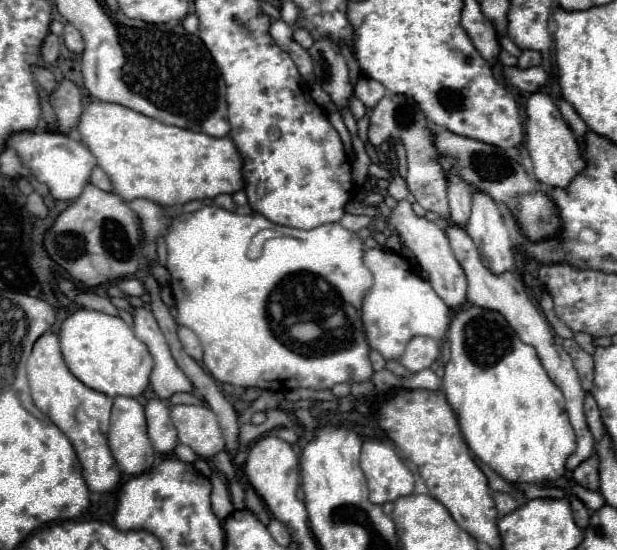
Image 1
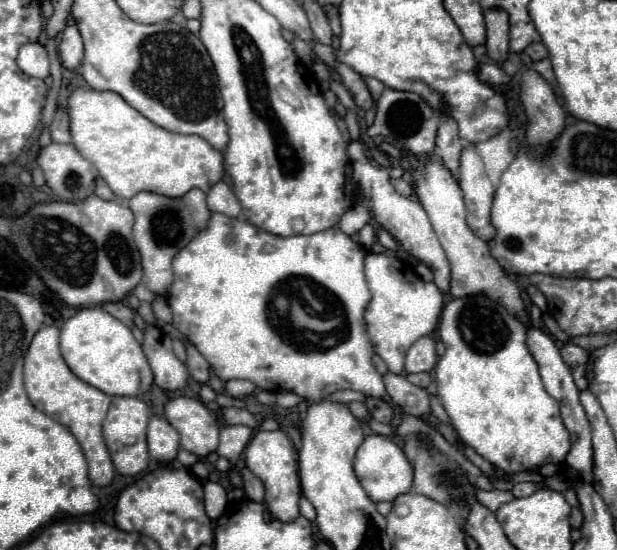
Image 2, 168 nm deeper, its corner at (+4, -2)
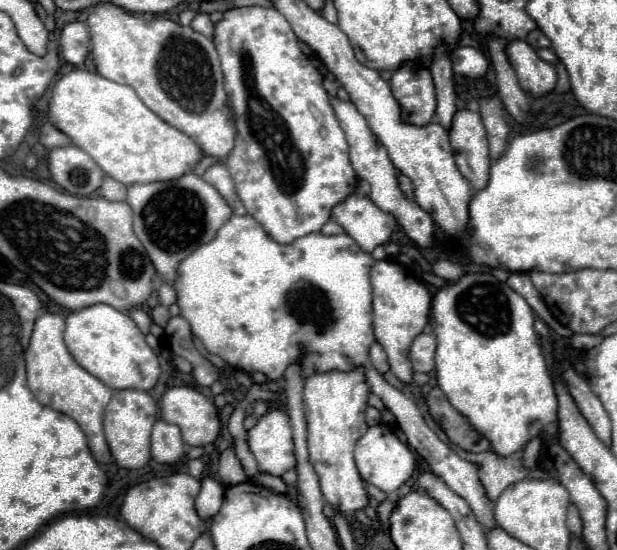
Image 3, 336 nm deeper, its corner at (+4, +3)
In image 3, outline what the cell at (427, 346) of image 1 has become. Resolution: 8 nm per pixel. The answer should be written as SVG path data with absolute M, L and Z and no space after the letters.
M420 333L410 347L410 361L414 371L430 373L434 369L434 353L436 353L436 337L432 333Z

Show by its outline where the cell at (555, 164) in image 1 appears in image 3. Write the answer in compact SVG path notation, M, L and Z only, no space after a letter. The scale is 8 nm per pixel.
M512 41L508 43L508 59L514 67L520 87L526 93L542 97L550 93L556 85L556 69L554 65L542 61L534 49L526 41Z

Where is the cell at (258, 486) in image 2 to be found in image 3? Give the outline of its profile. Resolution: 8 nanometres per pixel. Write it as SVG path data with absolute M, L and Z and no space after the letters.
M258 473L256 477L252 477L254 483L262 485L264 489L268 491L274 491L274 493L286 493L286 483L280 479L280 477L274 477L274 475L266 475L266 473Z

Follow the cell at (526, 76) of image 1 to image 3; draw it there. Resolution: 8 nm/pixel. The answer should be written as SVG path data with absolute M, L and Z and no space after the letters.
M458 47L452 51L454 73L466 77L484 77L488 71L488 59L474 47Z

